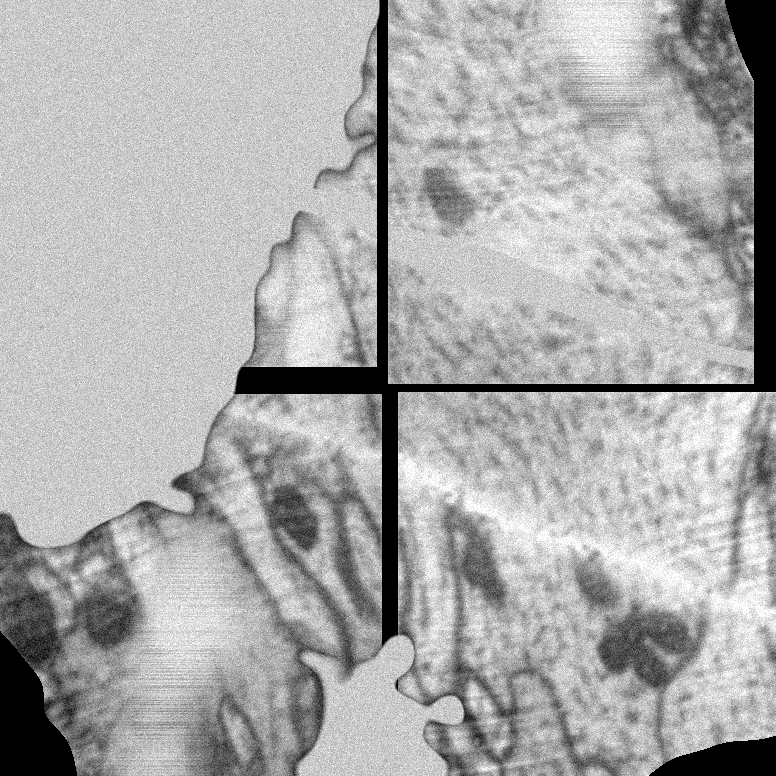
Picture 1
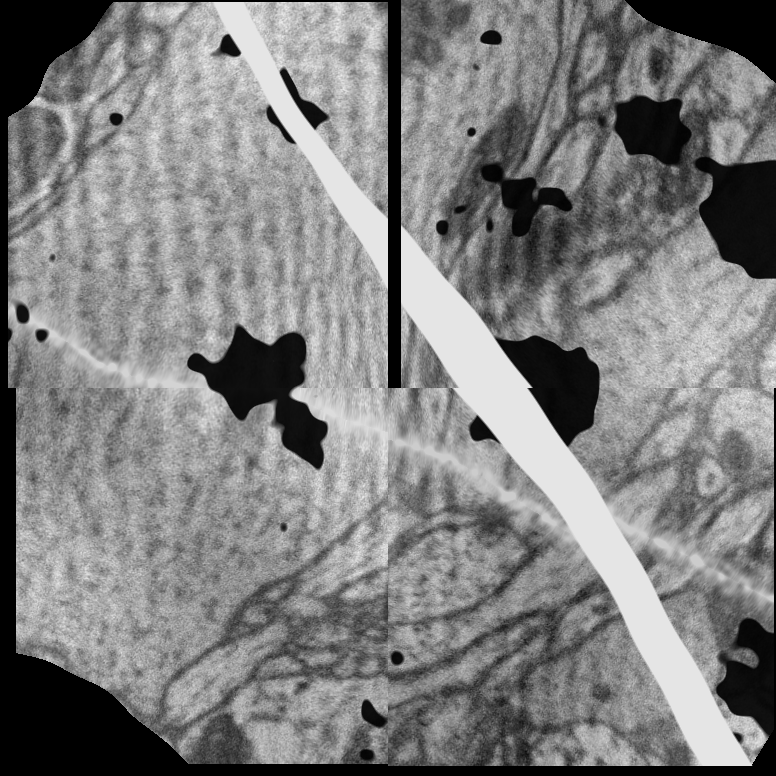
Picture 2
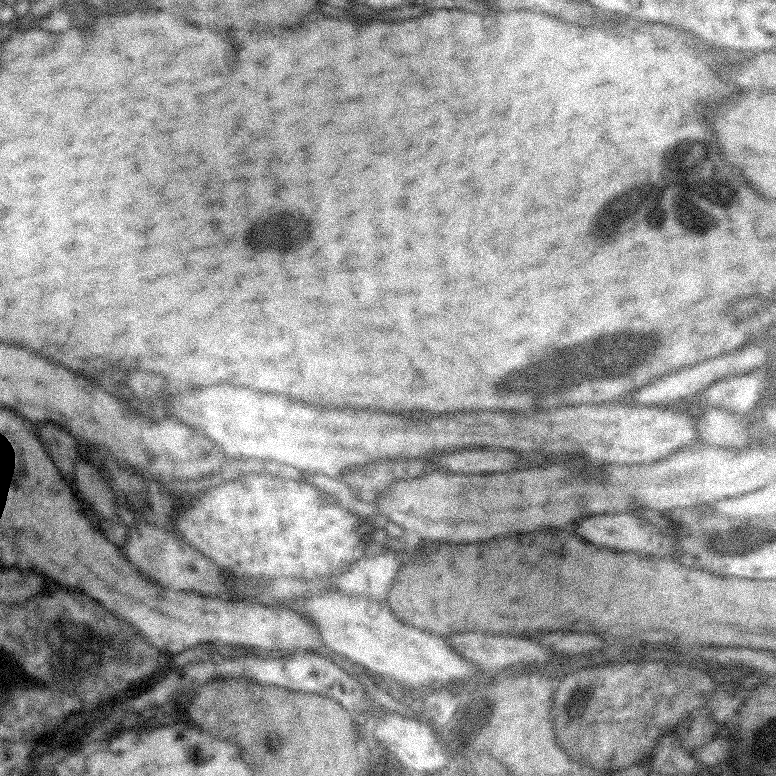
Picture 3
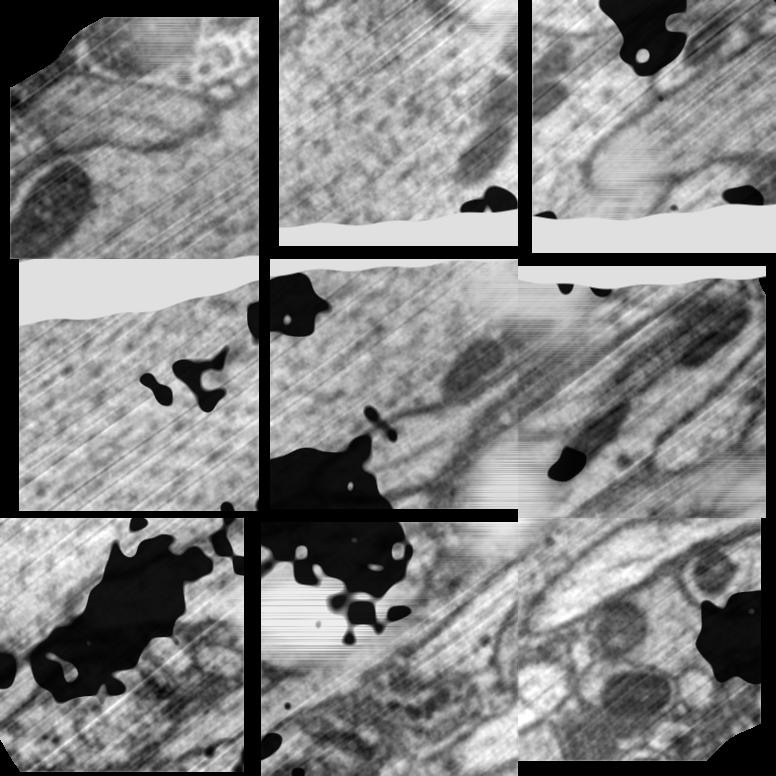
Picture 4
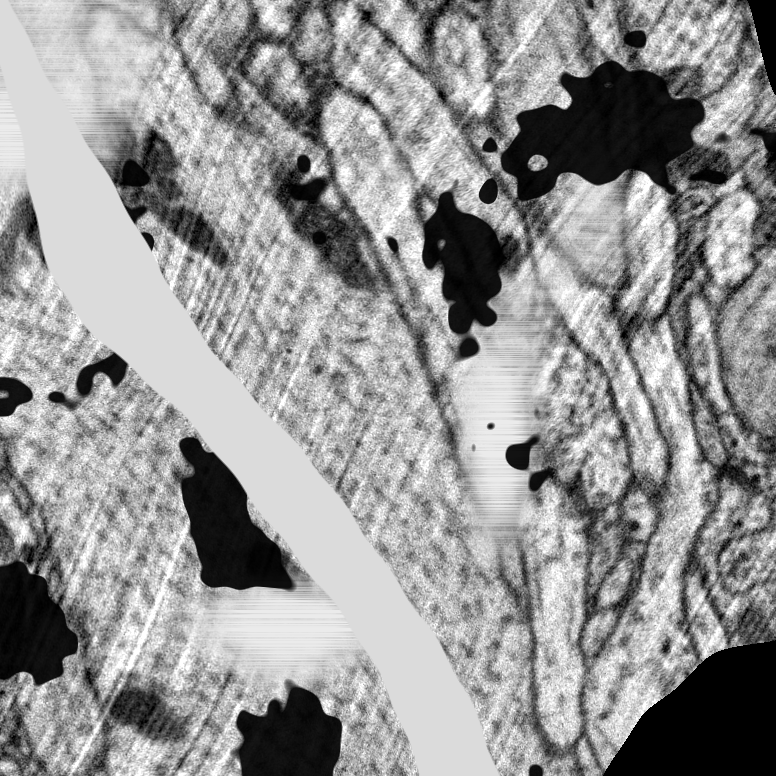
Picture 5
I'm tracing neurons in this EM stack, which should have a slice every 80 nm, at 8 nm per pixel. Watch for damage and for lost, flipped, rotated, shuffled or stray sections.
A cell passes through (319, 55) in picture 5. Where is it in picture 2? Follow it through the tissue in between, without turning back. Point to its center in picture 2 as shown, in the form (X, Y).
(598, 99)

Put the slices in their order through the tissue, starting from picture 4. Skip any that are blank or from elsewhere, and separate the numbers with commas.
4, 1, 5, 3, 2

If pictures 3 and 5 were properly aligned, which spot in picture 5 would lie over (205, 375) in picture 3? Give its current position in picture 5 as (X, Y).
(477, 539)

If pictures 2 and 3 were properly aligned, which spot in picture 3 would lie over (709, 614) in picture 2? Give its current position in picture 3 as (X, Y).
(361, 762)

